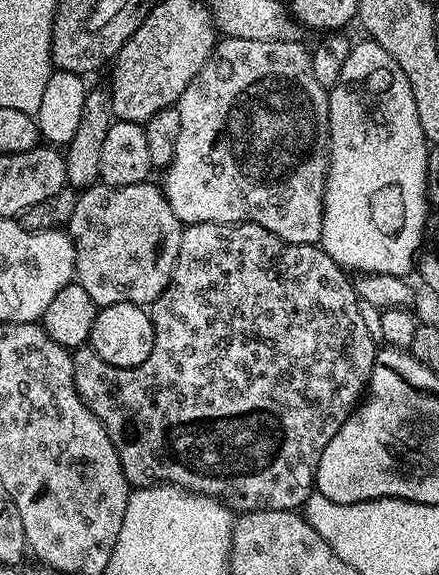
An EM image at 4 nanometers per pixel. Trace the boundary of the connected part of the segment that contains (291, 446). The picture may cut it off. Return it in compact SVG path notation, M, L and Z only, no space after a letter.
M260 224L186 225L171 280L149 308L151 321L155 323L155 341L149 358L145 358L141 366L118 368L105 362L105 358L97 355L90 346L74 349L71 357L75 389L85 406L89 406L92 414L105 426L132 489L174 484L176 488L186 488L188 492L214 496L240 513L255 512L258 508L302 509L313 494L317 466L321 462L321 454L325 454L325 446L329 446L333 434L341 430L364 395L377 351L377 342L361 319L360 299L355 294L355 285L350 279L347 281L347 276L348 273L333 262L333 258L329 258L319 244L290 244Z

